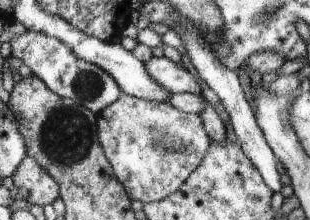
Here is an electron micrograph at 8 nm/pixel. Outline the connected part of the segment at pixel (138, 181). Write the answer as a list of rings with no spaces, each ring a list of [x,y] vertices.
[[[122,93],[114,103],[106,106],[98,115],[100,116],[97,120],[97,124],[100,125],[100,144],[112,163],[116,179],[124,185],[125,192],[133,200],[139,200],[143,204],[166,199],[179,190],[203,162],[213,143],[211,137],[205,132],[201,116],[183,112],[169,102],[156,103]]]

